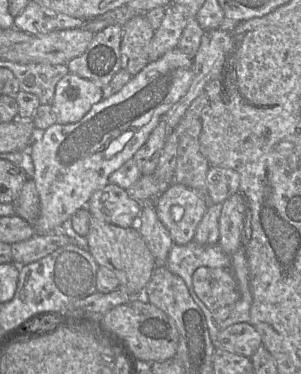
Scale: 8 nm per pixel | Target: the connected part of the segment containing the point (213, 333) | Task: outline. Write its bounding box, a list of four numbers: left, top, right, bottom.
[165,240,249,344]

